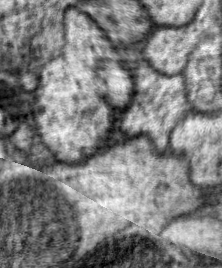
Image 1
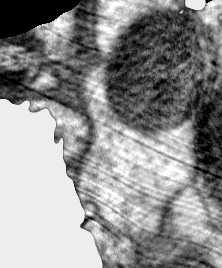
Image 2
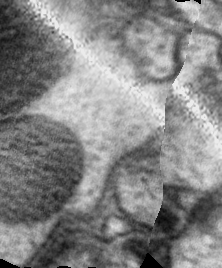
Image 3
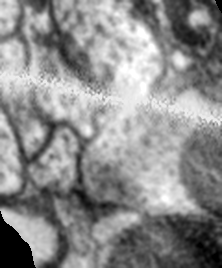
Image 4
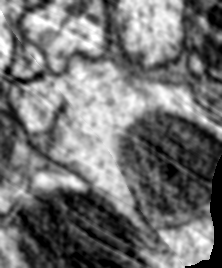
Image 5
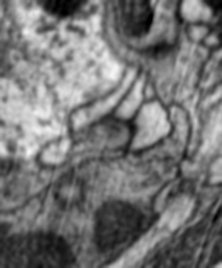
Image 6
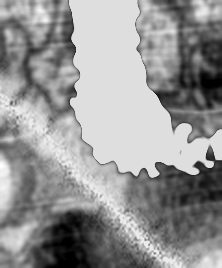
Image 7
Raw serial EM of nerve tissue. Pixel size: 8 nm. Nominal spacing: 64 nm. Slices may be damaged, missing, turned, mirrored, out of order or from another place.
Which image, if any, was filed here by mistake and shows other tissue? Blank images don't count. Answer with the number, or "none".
6

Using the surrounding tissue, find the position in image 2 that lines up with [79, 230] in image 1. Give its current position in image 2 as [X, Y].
[168, 127]

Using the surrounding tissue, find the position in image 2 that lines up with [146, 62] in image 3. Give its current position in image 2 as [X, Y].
[105, 226]

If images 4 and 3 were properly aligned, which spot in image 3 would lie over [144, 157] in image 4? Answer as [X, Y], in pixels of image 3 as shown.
[102, 122]

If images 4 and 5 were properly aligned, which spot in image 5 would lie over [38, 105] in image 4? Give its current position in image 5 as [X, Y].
[21, 19]

